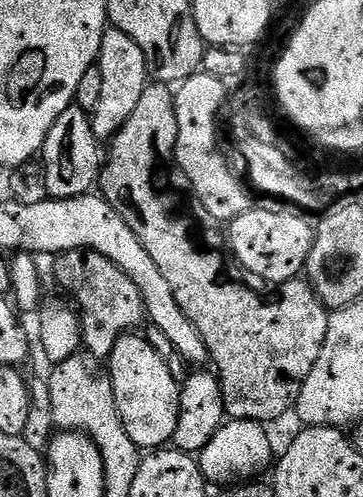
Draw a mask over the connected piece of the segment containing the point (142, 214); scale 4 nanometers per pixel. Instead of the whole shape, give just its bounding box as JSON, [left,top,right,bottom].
[100,82,331,422]

